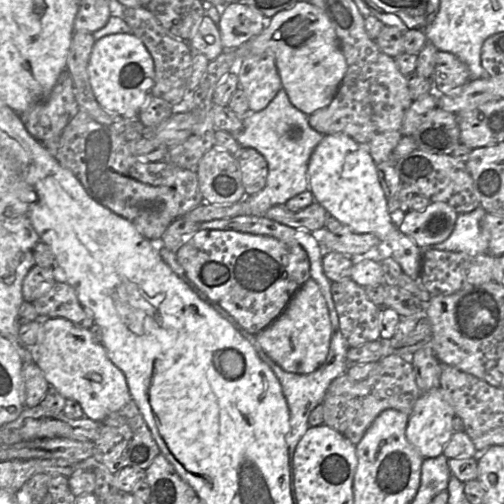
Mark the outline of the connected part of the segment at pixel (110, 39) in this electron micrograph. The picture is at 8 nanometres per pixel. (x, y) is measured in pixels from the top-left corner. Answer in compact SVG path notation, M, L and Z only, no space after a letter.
M133 33L110 34L95 41L87 73L98 104L107 112L123 117L138 116L151 95L155 81L153 59L143 42Z

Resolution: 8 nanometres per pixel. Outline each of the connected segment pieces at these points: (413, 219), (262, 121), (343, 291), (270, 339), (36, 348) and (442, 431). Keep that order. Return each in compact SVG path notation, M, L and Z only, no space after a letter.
M434 202L423 210L406 212L398 229L423 248L445 241L454 229L457 216L448 204Z
M281 88L273 100L261 111L246 113L242 117L243 129L238 135L232 135L241 147L250 147L257 150L267 161L268 176L266 185L262 190L244 197L245 213L252 215L264 215L264 213L271 207L277 205L284 205L289 199L302 193L308 189L307 169L311 154L316 146L321 142L324 135L316 132L308 122L308 116L294 107L283 88Z
M348 278L332 282L330 291L349 348L380 339L382 308L369 300L363 287Z
M309 278L294 294L282 314L256 336L256 344L289 373L306 375L326 360L331 340L329 311L319 285Z
M43 318L39 339L31 349L48 384L65 399L78 402L86 418L101 422L132 400L124 374L111 362L104 346L93 339L88 328L77 327L65 318Z
M440 388L424 392L409 415L406 438L423 459L443 454L454 430L452 406Z

